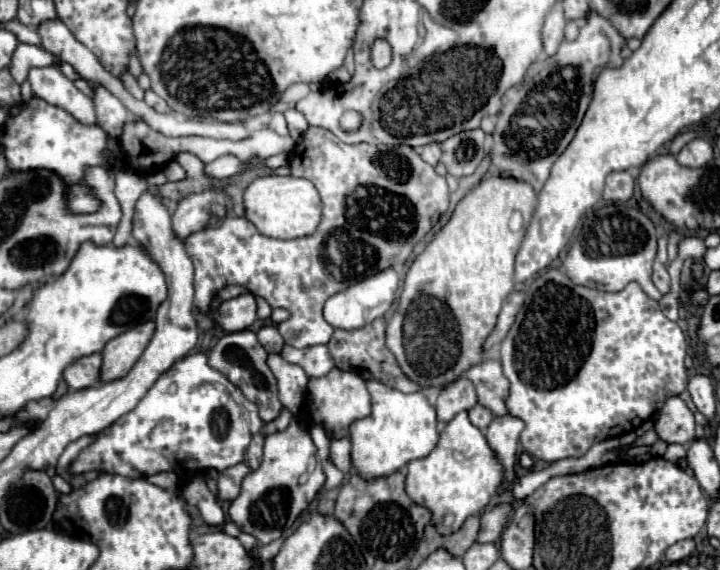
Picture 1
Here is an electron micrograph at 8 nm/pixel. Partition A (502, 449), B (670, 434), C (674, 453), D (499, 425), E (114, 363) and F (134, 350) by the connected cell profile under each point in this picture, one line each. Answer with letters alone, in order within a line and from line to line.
A D
B
C
E F

